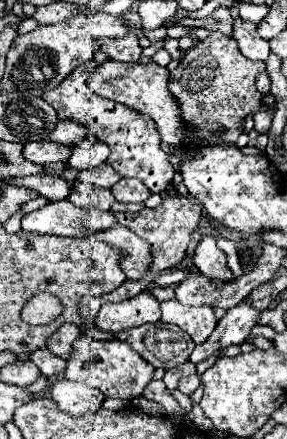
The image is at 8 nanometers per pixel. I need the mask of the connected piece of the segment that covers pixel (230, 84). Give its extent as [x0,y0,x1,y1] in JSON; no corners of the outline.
[168,32,266,142]

